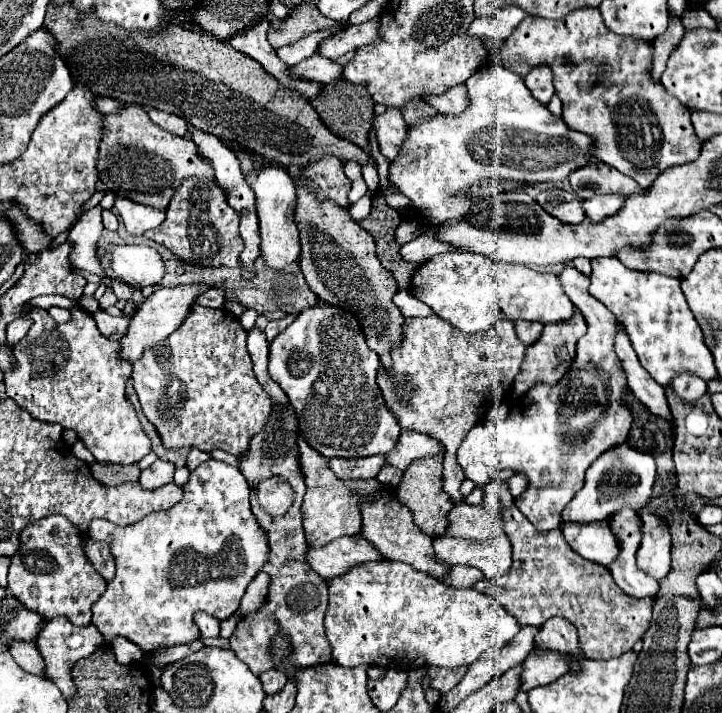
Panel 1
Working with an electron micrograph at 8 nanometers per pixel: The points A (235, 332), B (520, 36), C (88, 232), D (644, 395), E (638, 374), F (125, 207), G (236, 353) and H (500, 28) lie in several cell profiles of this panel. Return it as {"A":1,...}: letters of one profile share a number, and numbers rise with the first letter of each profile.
{"A":1,"B":2,"C":3,"D":4,"E":4,"F":5,"G":1,"H":6}

